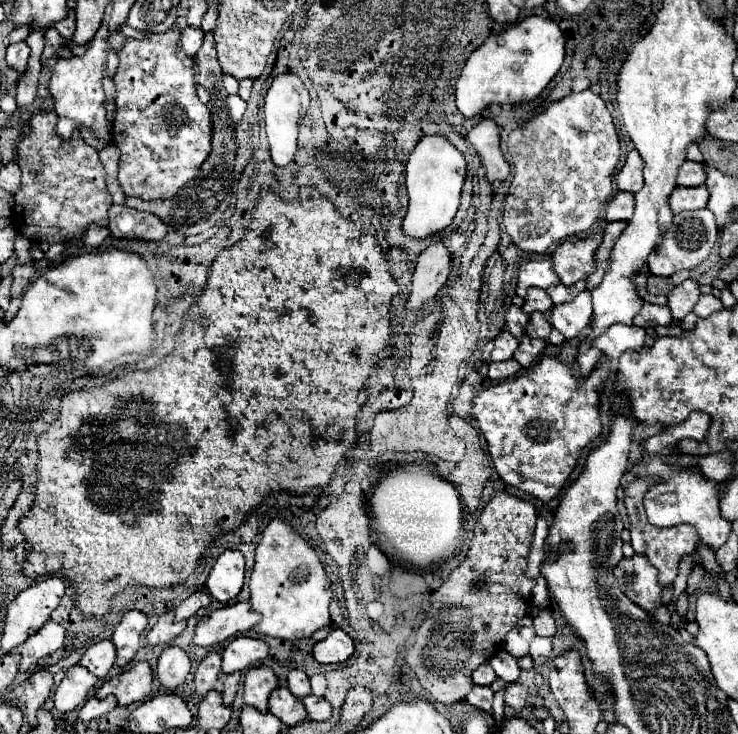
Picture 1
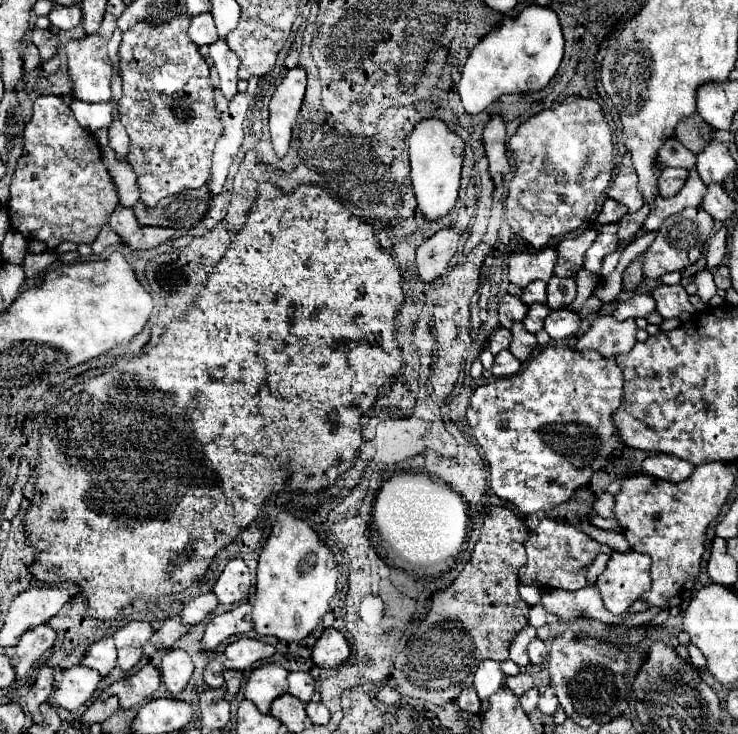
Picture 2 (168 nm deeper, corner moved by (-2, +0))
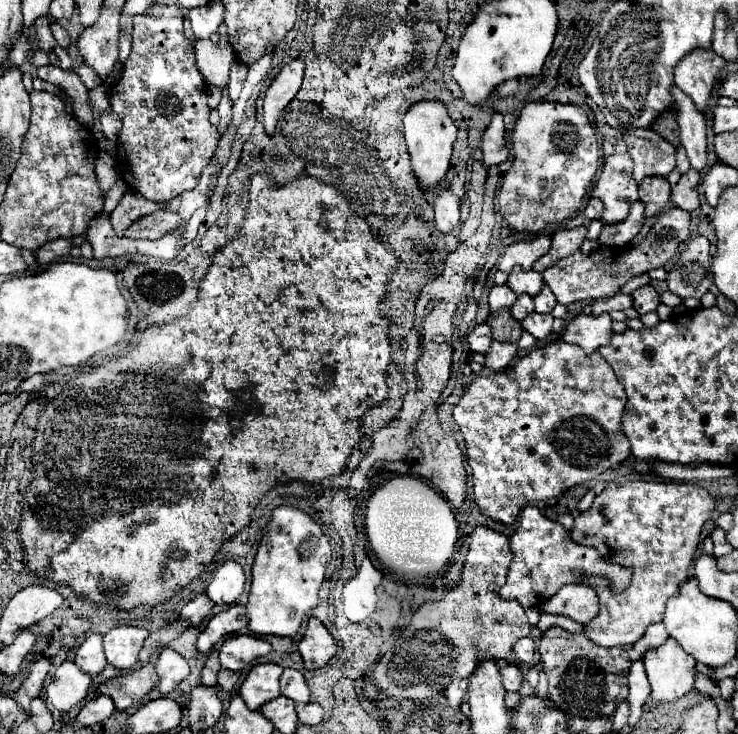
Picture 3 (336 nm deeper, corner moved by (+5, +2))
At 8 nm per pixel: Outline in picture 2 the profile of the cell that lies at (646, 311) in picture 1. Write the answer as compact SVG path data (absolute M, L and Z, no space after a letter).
M639 294L625 302L619 302L615 306L613 316L617 320L627 320L627 318L645 318L651 312L655 312L655 298L649 294Z

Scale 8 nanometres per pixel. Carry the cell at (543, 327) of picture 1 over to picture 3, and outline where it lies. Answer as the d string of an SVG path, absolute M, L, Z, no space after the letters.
M524 294L524 296L518 296L518 300L514 302L514 306L510 308L510 314L518 320L518 322L522 322L528 314L532 314L534 312L534 302L532 302L532 298L528 296L528 294Z

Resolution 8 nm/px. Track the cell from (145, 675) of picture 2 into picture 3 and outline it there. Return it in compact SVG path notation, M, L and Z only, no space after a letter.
M152 664L140 666L130 670L124 676L106 680L98 686L102 694L108 694L118 710L126 710L132 704L136 704L140 698L144 698L154 686L158 684L158 674Z

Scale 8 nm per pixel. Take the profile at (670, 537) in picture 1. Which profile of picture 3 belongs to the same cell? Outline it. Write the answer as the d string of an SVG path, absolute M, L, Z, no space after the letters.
M608 482L602 494L596 496L590 510L582 512L574 520L574 528L570 530L570 538L578 544L592 546L600 552L604 560L616 562L624 568L632 570L632 582L626 590L614 594L608 588L606 578L582 578L582 584L592 586L598 594L598 614L584 624L584 634L598 646L612 648L612 646L626 646L634 644L650 624L660 622L664 618L666 600L676 596L680 582L688 578L688 568L694 560L696 546L700 542L700 530L704 522L712 516L714 500L706 488L696 484L676 484L676 482L626 482L622 486Z

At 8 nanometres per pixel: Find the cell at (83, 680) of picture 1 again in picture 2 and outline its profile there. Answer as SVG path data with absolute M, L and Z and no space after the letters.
M73 666L63 672L63 678L53 698L61 708L75 712L93 696L93 692L99 686L99 680L99 672L85 666Z

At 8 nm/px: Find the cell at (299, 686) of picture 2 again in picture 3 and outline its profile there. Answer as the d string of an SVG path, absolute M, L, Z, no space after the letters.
M290 668L290 670L284 670L282 678L280 678L280 686L282 686L282 696L294 700L294 702L310 702L310 690L306 686L306 680L304 676Z

